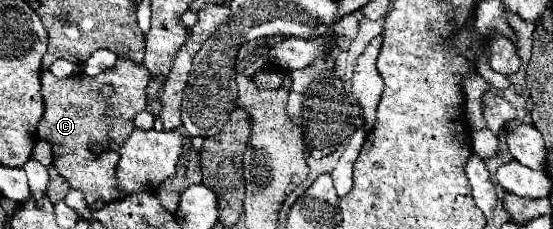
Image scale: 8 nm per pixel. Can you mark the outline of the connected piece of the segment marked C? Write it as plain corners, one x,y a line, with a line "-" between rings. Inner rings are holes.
117,57
115,67
99,73
95,77
84,73
73,74
57,79
49,69
41,73
41,93
43,93
43,117
37,127
37,135
47,139
53,147
53,165
65,177
65,181
83,191
87,203
103,199
105,203
119,199
121,193
115,193
115,165
119,153
107,147
109,141
123,145
123,141
133,131
133,119
139,111
145,109
145,87
151,79
151,73
145,65
139,65
127,57
-
103,85
113,85
113,95
103,97
99,91
-
105,109
113,109
113,117
105,119
-
93,141
99,143
99,155
89,147

